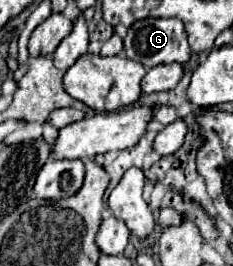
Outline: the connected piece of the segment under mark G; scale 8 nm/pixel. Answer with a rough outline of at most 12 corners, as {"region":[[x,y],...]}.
{"region":[[179,18],[137,20],[123,38],[145,68],[191,56]]}

